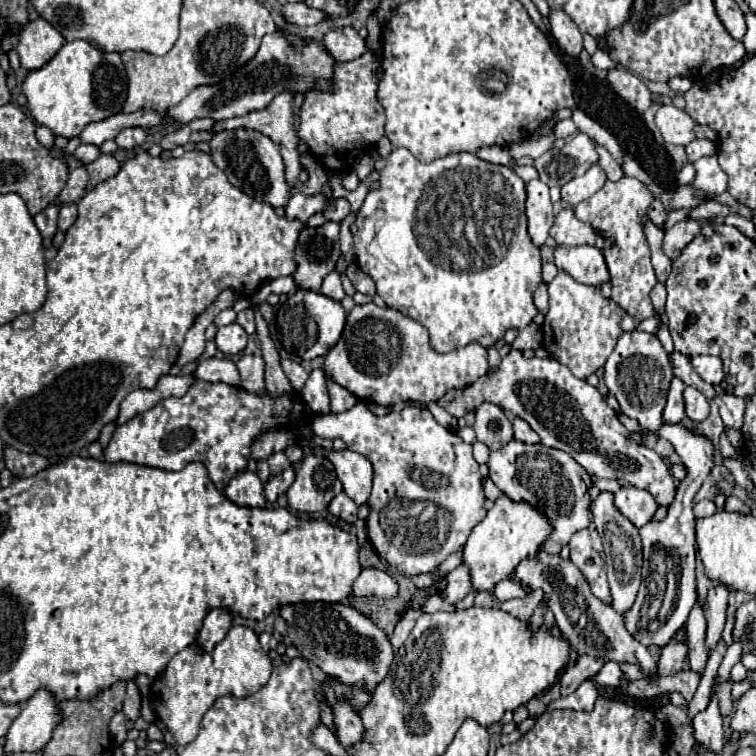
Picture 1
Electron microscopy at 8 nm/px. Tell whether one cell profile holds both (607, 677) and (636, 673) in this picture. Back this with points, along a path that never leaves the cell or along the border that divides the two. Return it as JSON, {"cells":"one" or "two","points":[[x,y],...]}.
{"cells":"two","points":[[621,663],[622,672],[624,672],[623,679],[625,680],[626,684]]}

